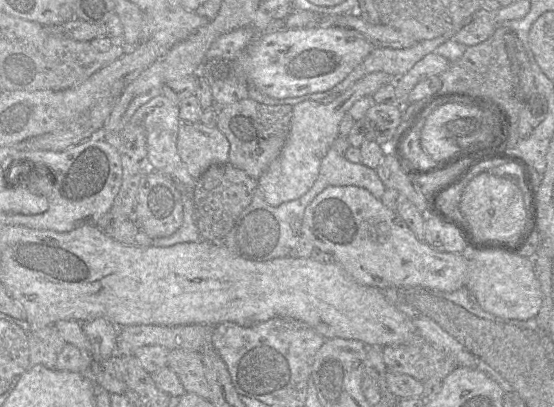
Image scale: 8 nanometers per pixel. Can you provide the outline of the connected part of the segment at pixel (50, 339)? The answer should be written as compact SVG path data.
M54 326L29 333L30 366L42 365L56 369L57 358L67 344Z

